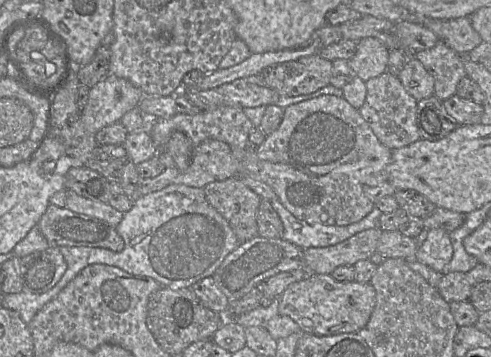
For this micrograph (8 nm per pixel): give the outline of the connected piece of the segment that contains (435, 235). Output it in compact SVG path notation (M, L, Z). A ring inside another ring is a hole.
M442 229L427 231L427 238L418 248L415 260L435 271L443 272L453 257L450 235Z

